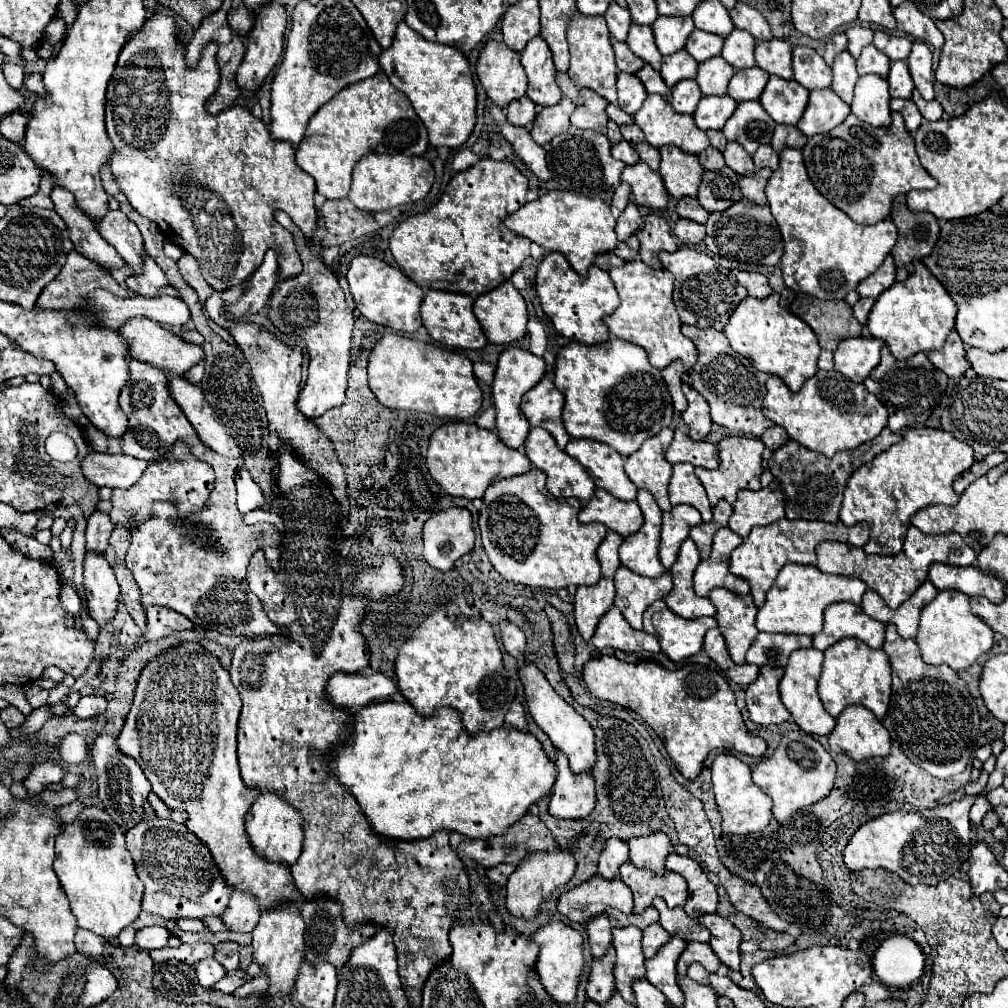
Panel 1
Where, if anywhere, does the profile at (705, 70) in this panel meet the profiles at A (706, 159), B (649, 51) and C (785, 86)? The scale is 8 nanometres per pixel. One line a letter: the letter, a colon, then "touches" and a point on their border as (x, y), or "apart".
A: apart
B: apart
C: apart

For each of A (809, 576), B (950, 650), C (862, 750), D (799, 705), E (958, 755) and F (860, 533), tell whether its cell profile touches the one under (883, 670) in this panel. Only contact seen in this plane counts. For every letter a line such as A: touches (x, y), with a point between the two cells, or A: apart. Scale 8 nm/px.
A: apart
B: apart
C: touches (863, 707)
D: touches (819, 694)
E: touches (890, 681)
F: apart

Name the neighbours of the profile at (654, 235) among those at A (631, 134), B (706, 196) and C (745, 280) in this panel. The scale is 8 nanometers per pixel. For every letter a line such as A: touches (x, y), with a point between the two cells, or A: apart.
A: apart
B: apart
C: apart

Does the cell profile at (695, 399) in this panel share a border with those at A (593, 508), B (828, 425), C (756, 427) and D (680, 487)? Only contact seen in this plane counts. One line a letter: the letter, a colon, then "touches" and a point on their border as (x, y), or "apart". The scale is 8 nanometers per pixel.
A: apart
B: apart
C: touches (702, 398)
D: apart

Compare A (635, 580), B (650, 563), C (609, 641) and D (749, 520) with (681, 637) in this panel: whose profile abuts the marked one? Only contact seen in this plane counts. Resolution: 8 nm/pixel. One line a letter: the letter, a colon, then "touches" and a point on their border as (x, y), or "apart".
A: touches (645, 610)
B: apart
C: touches (655, 637)
D: apart

